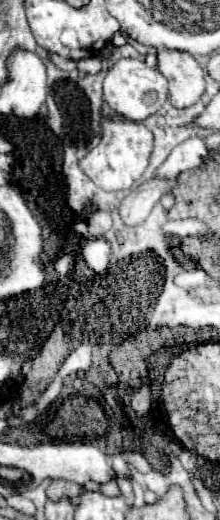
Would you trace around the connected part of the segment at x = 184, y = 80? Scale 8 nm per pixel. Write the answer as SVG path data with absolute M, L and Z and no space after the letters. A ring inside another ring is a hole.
M160 48L158 70L168 80L168 100L174 108L188 108L204 94L204 72L192 54Z

